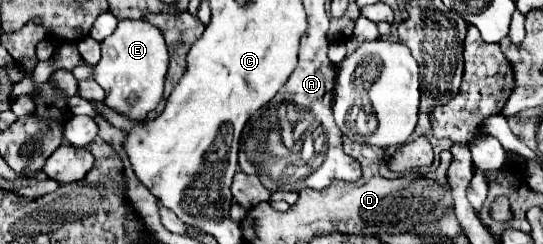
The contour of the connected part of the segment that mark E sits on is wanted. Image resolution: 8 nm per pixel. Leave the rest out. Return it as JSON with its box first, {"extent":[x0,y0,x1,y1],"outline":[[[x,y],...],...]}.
{"extent":[93,21,169,121],"outline":[[[119,21],[113,35],[103,43],[103,57],[93,67],[93,79],[105,89],[103,103],[133,121],[145,121],[163,97],[163,81],[169,67],[169,53],[161,31],[147,21]]]}

